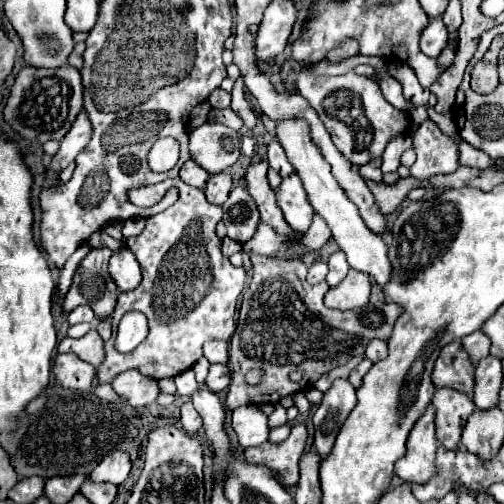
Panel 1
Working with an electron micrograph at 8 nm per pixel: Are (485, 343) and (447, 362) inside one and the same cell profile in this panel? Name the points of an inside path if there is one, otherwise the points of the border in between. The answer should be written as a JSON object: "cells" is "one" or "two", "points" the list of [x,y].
{"cells":"two","points":[[461,341],[463,343],[463,346],[465,347],[465,350],[469,353],[471,360],[474,363],[476,363]]}

